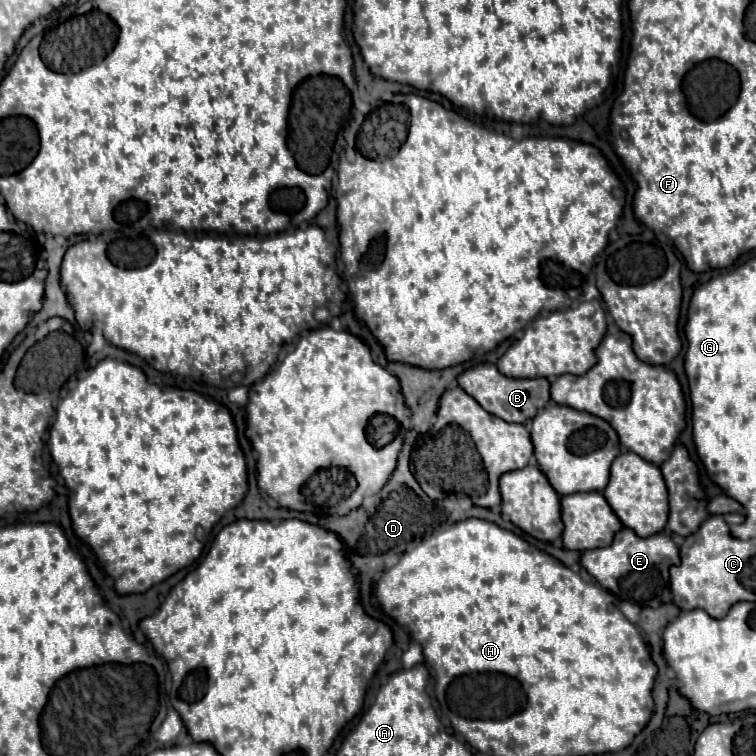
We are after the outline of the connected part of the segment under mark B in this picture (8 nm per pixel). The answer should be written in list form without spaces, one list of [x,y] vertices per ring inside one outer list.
[[[478,364],[458,376],[458,384],[490,414],[518,424],[530,424],[530,420],[550,402],[548,378],[508,378],[494,364]]]

